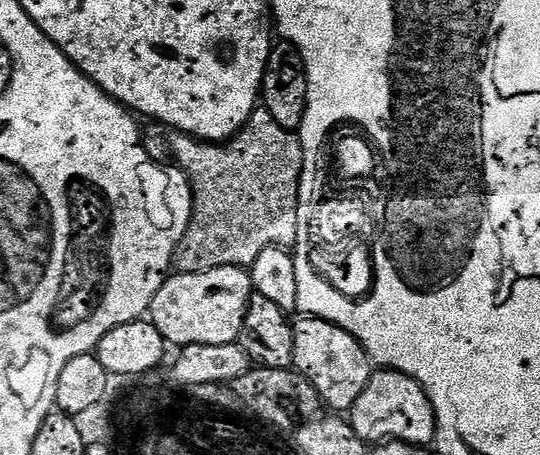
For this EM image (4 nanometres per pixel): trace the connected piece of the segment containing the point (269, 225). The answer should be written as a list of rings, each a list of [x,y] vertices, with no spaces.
[[[262,107],[256,108],[251,114],[251,118],[243,124],[240,132],[236,133],[229,141],[222,143],[212,143],[210,141],[200,141],[198,137],[191,137],[187,133],[178,131],[169,131],[166,125],[158,123],[148,124],[146,126],[145,137],[148,142],[156,141],[159,145],[164,145],[171,152],[174,168],[180,169],[187,177],[187,182],[191,185],[191,218],[187,224],[187,230],[183,233],[182,239],[177,243],[175,248],[175,260],[173,269],[175,273],[200,273],[201,271],[209,271],[210,269],[220,269],[221,267],[250,267],[257,259],[257,255],[261,255],[261,251],[265,251],[265,247],[273,247],[281,245],[284,247],[294,246],[297,239],[297,211],[299,210],[299,180],[303,174],[303,144],[299,142],[298,132],[281,127],[281,123],[277,123],[277,119],[273,119],[273,115],[269,115],[269,111]]]

